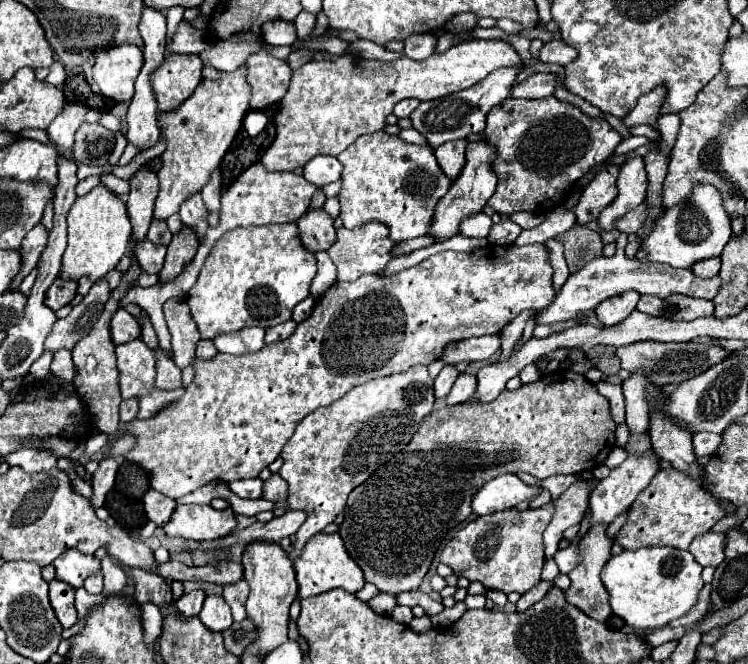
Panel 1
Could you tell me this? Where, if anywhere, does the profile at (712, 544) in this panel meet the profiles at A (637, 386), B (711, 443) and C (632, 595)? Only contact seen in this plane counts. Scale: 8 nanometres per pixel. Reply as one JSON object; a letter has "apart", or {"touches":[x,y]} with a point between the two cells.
{"A":"apart","B":"apart","C":{"touches":[694,558]}}

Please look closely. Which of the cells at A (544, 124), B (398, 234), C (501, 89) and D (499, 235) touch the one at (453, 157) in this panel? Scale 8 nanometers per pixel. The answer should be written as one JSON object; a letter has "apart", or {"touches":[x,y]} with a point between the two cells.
{"A":"apart","B":{"touches":[440,166]},"C":{"touches":[449,141]},"D":"apart"}

